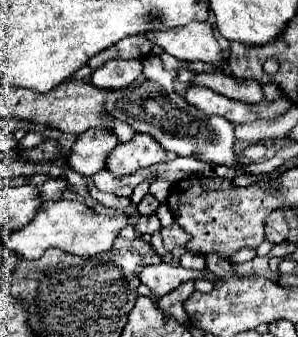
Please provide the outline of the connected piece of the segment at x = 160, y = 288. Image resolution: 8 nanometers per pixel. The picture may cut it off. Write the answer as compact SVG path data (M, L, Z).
M165 262L155 264L155 266L145 266L141 270L139 278L141 278L143 284L147 284L151 288L155 298L169 294L173 288L177 288L181 282L187 282L187 280L206 279L212 283L217 282L217 278L209 272L201 274L201 272L195 272L195 270L171 266L171 264L165 264Z

